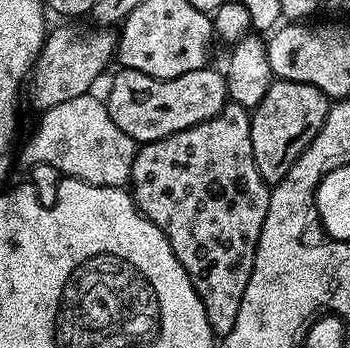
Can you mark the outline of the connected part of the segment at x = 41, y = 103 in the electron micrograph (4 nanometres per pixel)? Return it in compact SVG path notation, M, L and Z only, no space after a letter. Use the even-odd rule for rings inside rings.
M62 23L59 29L51 28L46 34L46 39L42 43L42 49L38 53L34 66L31 69L31 76L28 81L28 93L33 105L38 111L45 111L56 107L56 103L64 103L68 99L76 99L80 95L90 93L93 85L97 83L98 76L109 67L110 61L115 60L118 47L118 33L110 27L89 27L78 25L82 23Z

